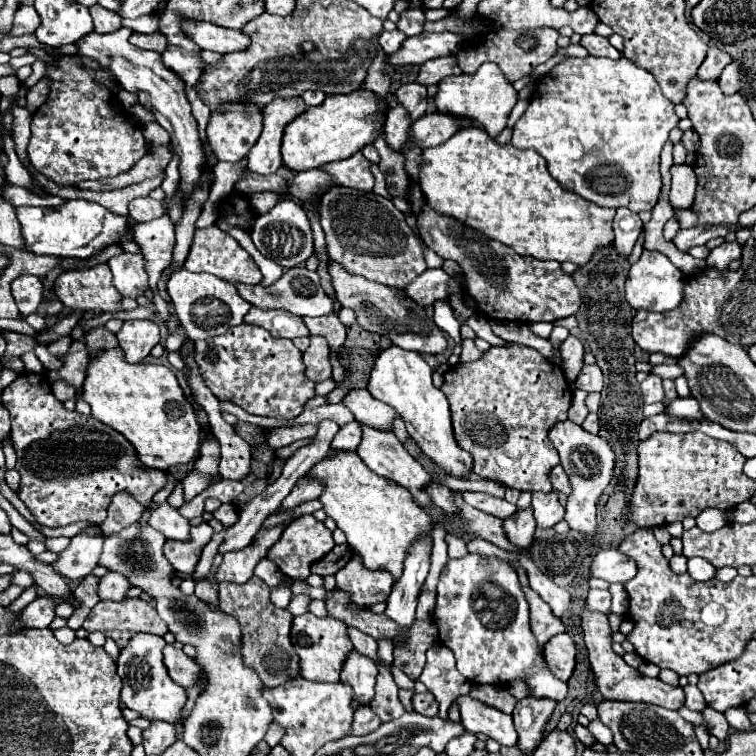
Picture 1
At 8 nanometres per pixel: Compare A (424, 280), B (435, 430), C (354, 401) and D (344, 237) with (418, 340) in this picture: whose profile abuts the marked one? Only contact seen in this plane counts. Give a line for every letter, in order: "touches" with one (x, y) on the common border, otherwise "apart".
A: touches (412, 299)
B: touches (408, 350)
C: apart
D: touches (362, 275)

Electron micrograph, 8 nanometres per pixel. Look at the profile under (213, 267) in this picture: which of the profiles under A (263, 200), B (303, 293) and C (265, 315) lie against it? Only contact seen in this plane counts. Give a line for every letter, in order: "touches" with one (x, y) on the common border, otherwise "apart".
A: apart
B: touches (246, 283)
C: apart

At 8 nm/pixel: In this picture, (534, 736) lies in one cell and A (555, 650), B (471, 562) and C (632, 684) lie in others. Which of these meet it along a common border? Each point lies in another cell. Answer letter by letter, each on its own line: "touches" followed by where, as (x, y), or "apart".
A: apart
B: touches (543, 697)
C: apart

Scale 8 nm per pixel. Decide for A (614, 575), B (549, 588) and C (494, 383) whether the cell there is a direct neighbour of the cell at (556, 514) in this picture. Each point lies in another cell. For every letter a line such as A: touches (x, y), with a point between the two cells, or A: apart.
A: apart
B: apart
C: touches (542, 491)

